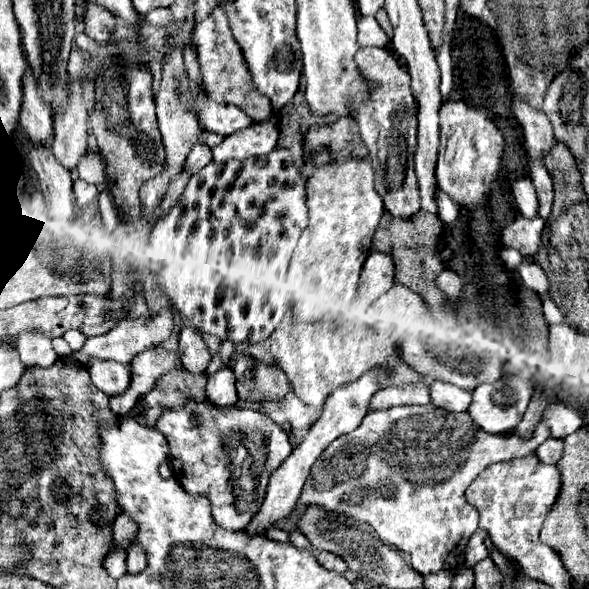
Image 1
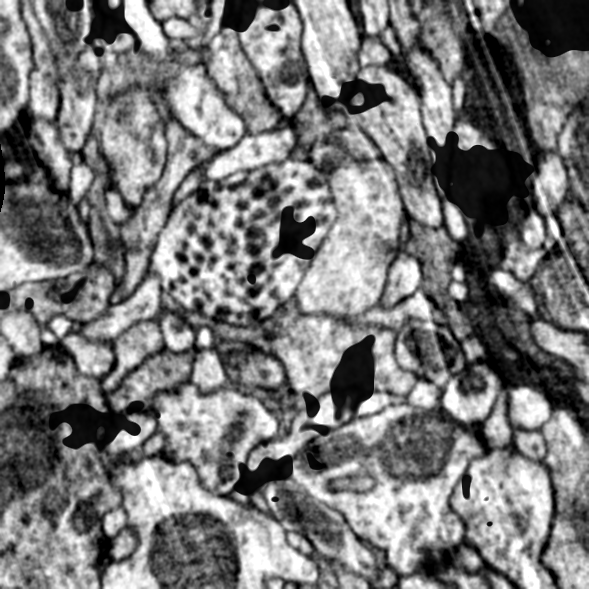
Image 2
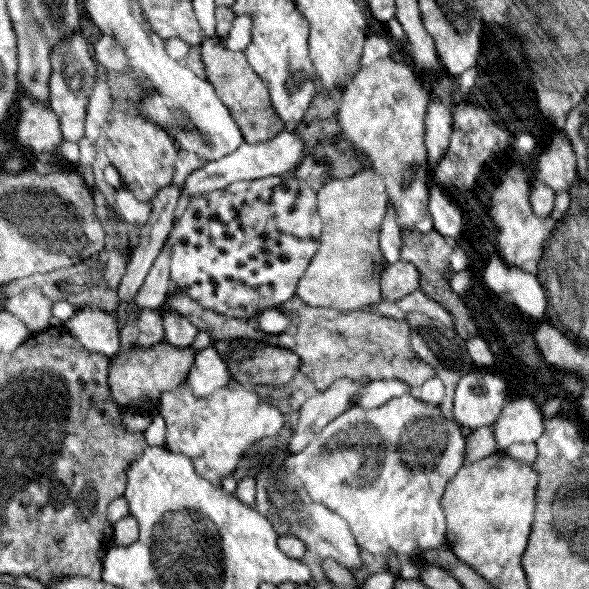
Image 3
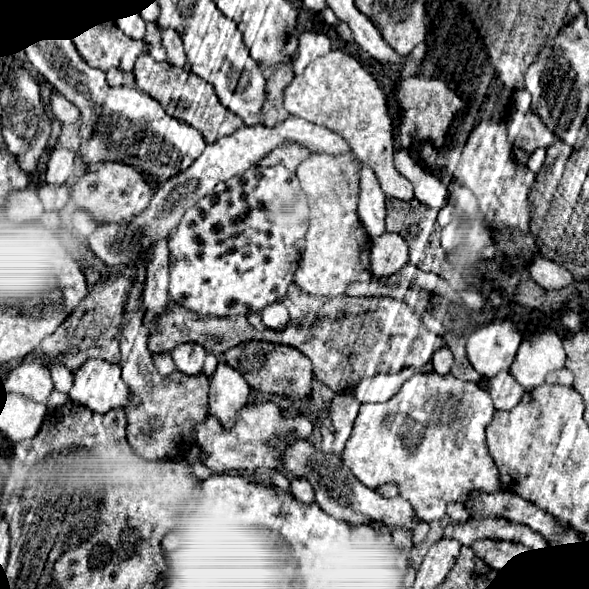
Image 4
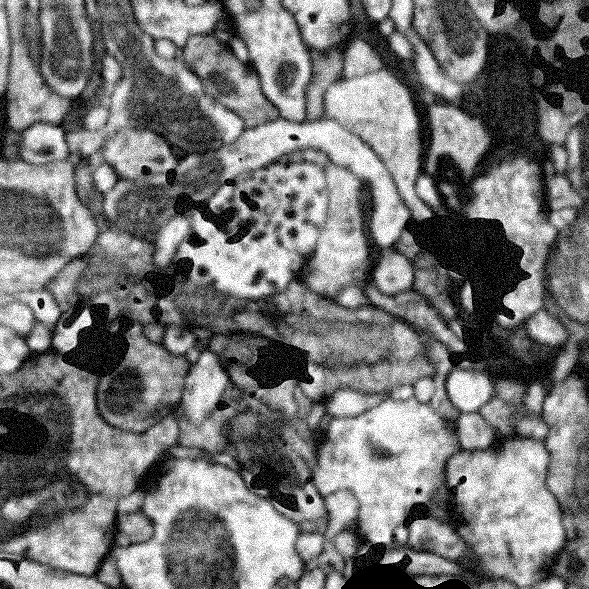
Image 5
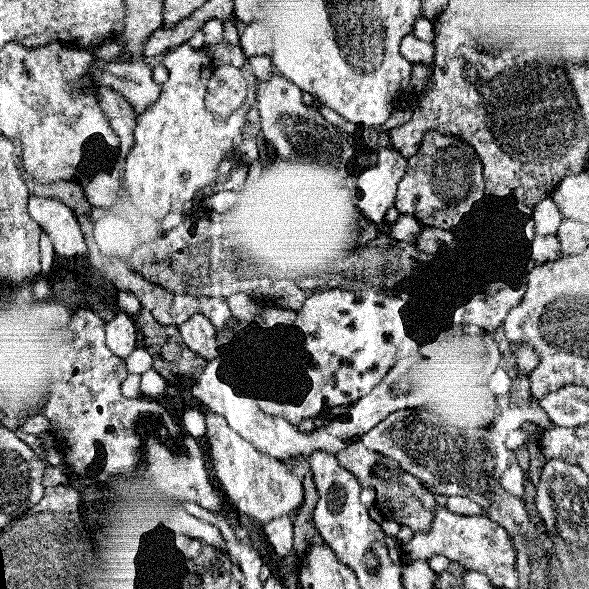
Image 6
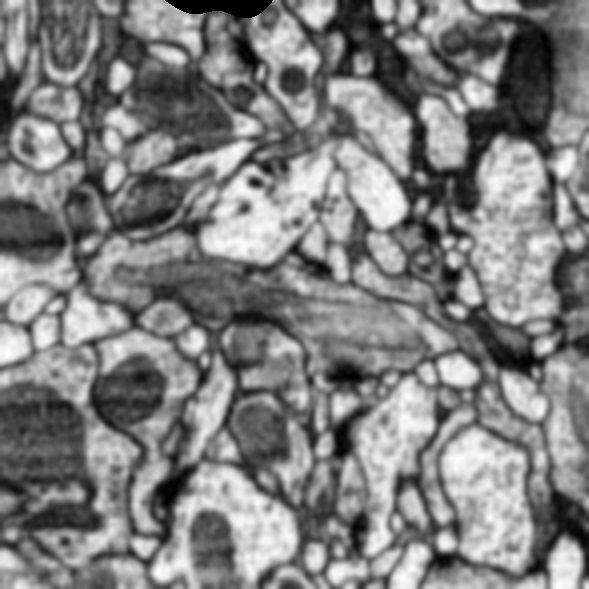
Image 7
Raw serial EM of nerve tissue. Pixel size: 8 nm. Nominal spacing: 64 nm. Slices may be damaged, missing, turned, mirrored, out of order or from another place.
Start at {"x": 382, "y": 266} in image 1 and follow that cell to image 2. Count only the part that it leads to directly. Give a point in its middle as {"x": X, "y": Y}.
{"x": 404, "y": 276}

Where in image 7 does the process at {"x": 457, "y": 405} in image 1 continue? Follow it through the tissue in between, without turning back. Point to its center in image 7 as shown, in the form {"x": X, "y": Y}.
{"x": 426, "y": 372}

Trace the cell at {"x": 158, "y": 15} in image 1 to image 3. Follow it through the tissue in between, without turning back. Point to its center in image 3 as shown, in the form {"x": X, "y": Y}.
{"x": 176, "y": 48}

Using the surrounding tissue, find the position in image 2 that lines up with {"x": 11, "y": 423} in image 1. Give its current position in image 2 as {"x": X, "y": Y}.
{"x": 1, "y": 428}

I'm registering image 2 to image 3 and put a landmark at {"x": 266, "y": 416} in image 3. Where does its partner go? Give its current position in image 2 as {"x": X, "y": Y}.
{"x": 264, "y": 422}

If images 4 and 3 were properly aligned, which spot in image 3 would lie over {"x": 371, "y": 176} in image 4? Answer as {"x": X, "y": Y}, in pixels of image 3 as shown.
{"x": 392, "y": 206}

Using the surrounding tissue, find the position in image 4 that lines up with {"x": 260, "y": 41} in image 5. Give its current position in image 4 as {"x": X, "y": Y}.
{"x": 206, "y": 55}

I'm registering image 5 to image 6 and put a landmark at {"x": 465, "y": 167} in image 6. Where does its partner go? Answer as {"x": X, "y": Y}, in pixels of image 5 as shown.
{"x": 109, "y": 397}

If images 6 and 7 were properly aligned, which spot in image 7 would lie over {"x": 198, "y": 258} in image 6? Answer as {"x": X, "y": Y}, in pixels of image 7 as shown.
{"x": 375, "y": 333}

